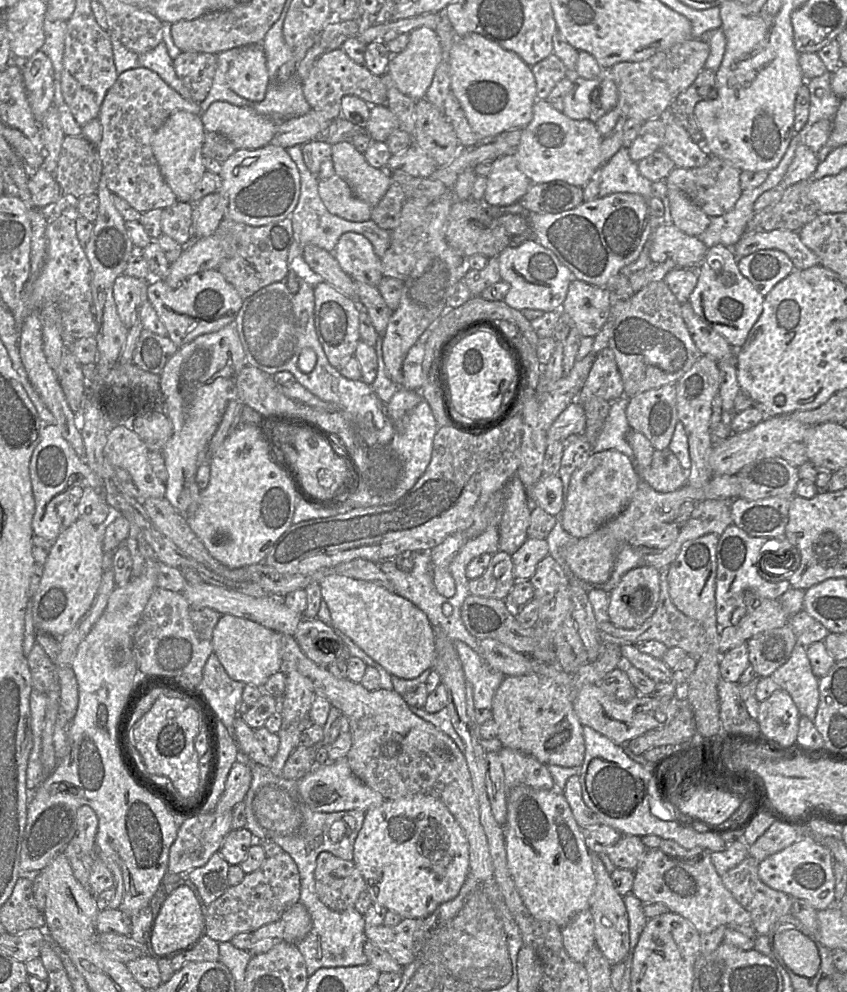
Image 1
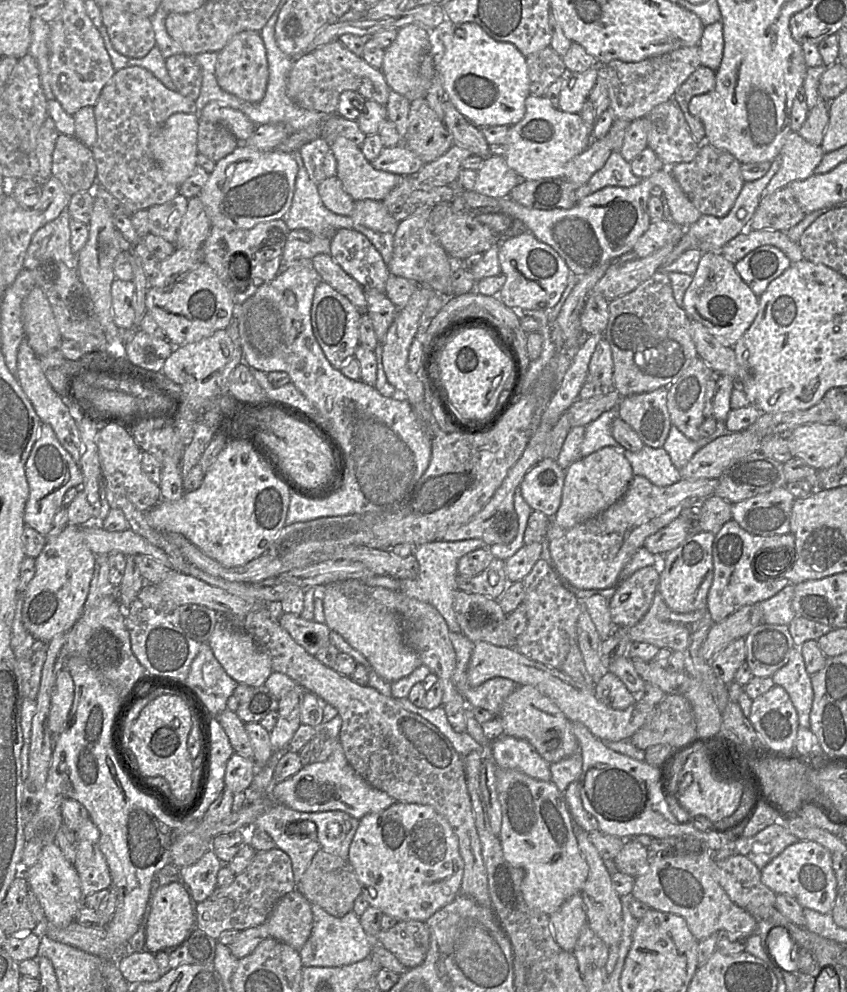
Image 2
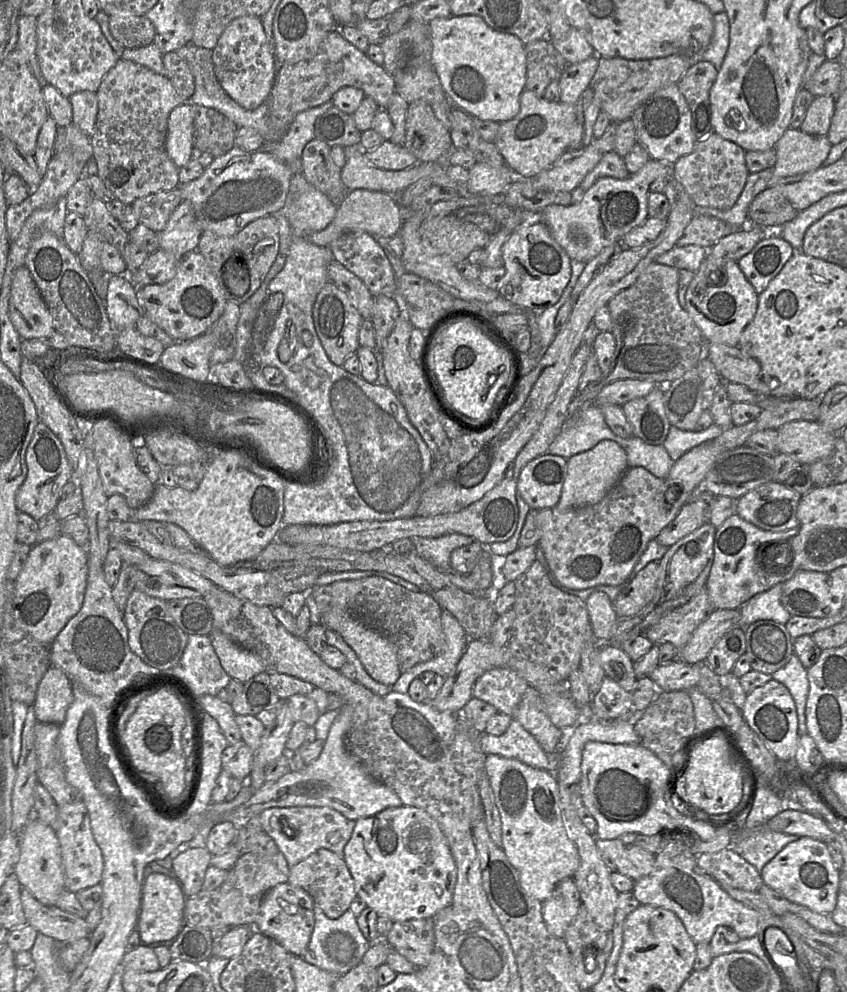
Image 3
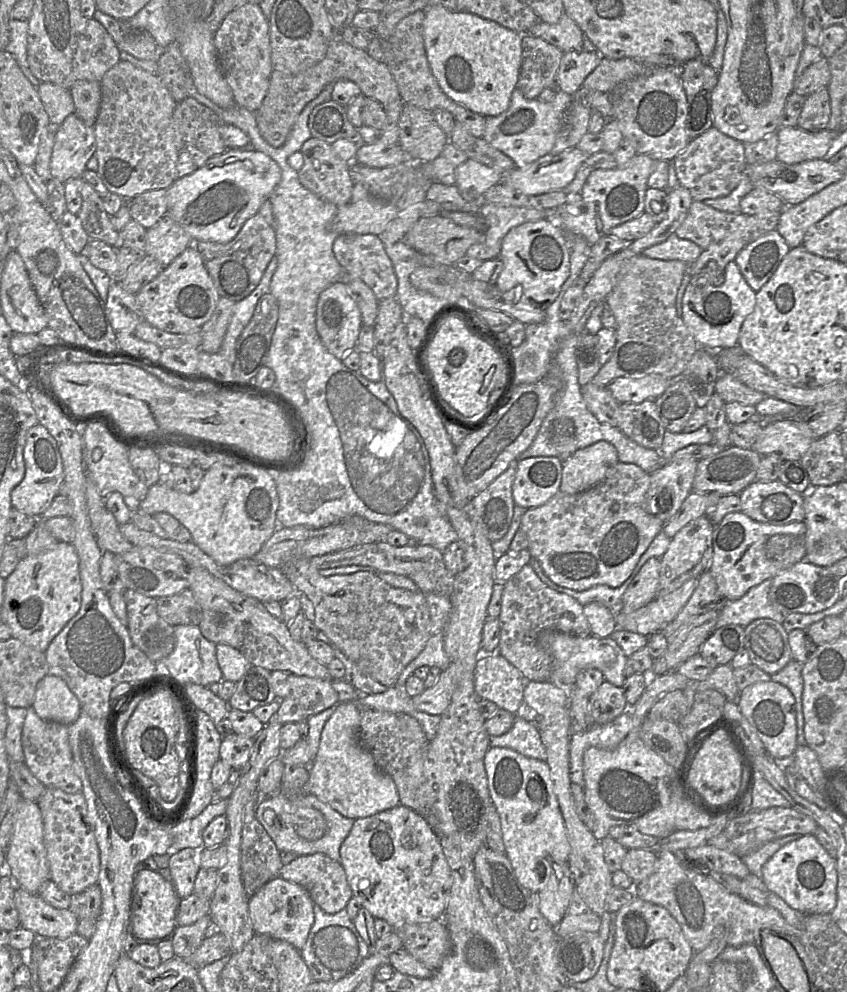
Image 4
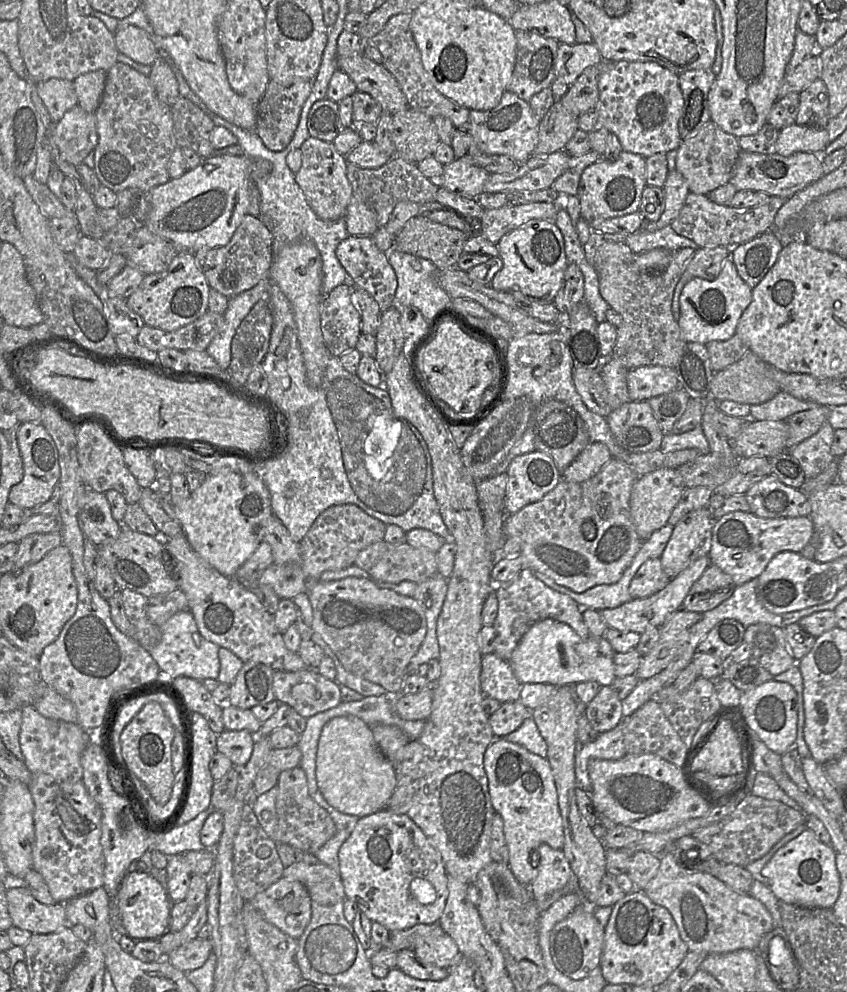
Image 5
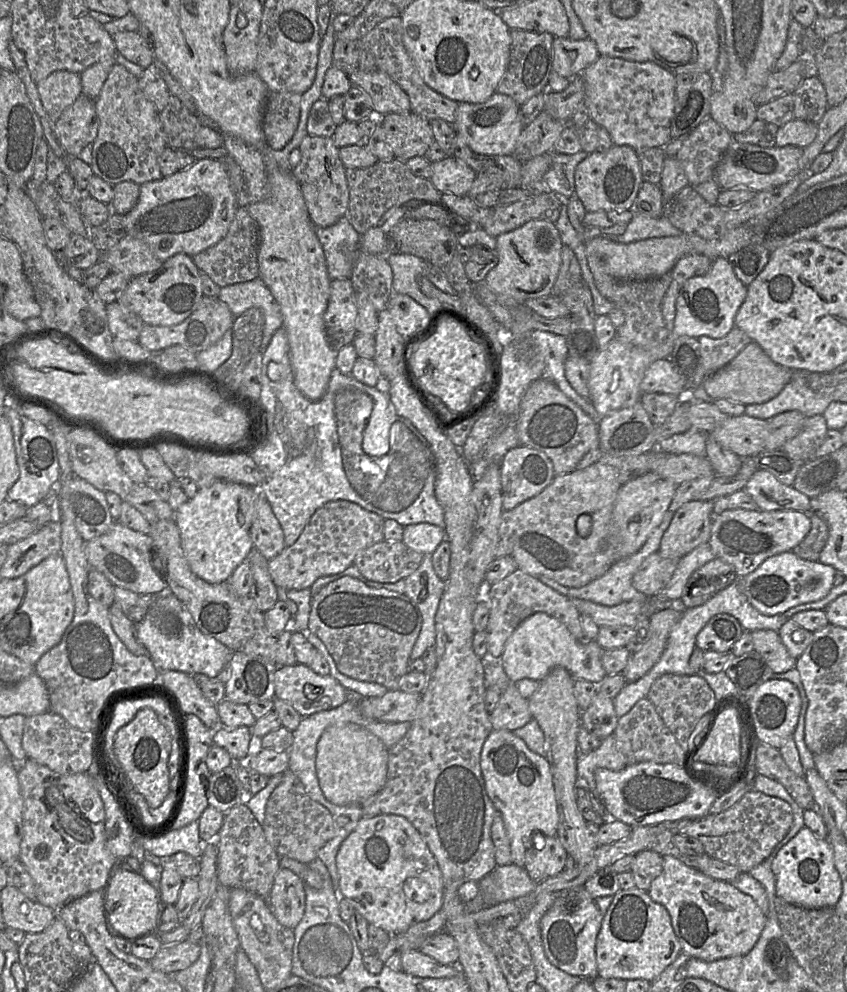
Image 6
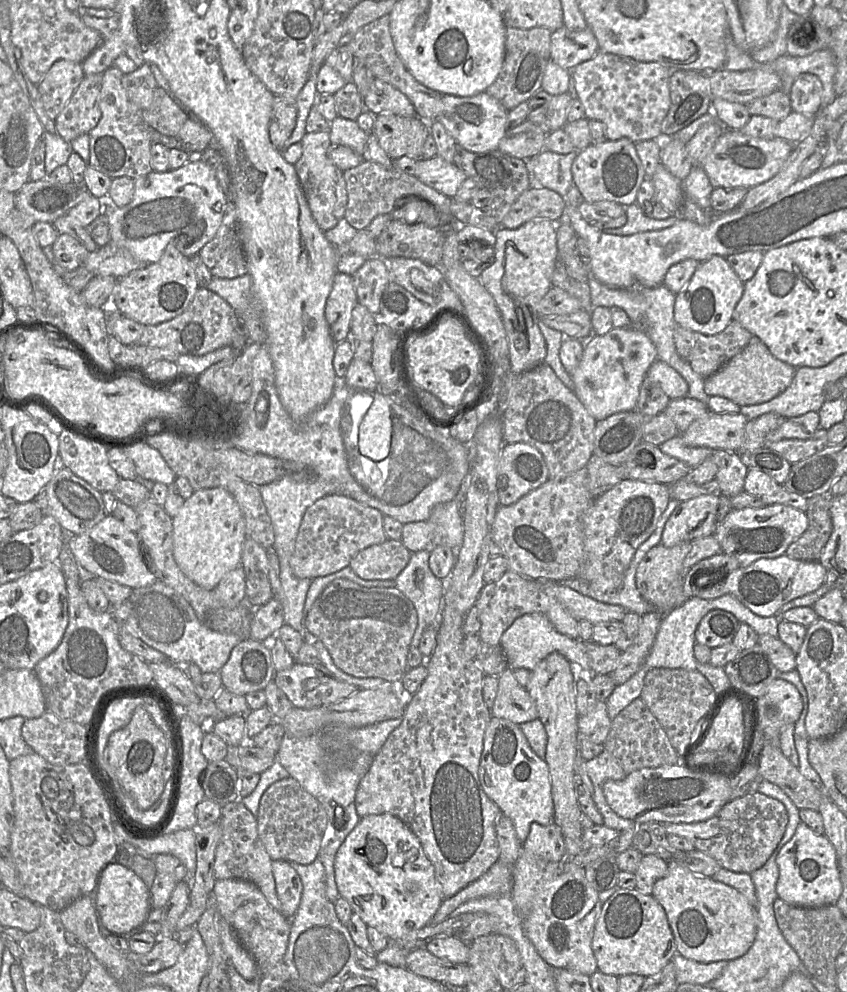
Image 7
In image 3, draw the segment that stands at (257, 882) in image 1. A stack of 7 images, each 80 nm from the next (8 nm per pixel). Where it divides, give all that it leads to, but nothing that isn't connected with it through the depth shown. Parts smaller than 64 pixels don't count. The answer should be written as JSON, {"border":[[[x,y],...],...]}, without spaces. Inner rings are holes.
{"border":[[[281,851],[274,855],[242,853],[220,887],[202,890],[187,897],[184,908],[185,924],[209,930],[219,926],[254,926],[266,893],[274,886],[288,882],[288,878],[289,866]]]}

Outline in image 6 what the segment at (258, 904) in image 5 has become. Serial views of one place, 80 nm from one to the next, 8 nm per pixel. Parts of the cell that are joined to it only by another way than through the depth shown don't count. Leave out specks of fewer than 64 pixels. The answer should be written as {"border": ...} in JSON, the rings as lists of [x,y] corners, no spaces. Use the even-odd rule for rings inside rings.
{"border":[[[280,867],[267,903],[283,926],[293,930],[301,921],[305,911],[305,884],[291,870]]]}

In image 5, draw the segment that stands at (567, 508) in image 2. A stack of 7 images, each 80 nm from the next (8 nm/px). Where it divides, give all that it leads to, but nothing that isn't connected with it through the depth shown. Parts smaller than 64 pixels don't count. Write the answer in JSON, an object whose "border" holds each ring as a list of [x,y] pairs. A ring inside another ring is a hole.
{"border":[[[591,442],[562,472],[562,479],[570,482],[585,481],[599,472],[612,458],[608,447],[602,442]]]}

